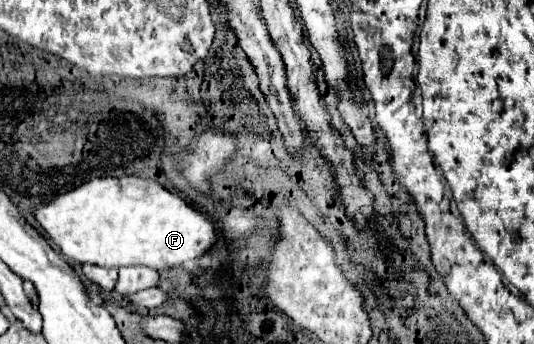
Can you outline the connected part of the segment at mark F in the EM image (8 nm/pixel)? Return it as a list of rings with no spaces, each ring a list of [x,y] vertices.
[[[140,176],[94,178],[38,208],[36,220],[66,258],[108,268],[174,268],[206,254],[218,242],[214,224],[200,210],[156,180]]]

